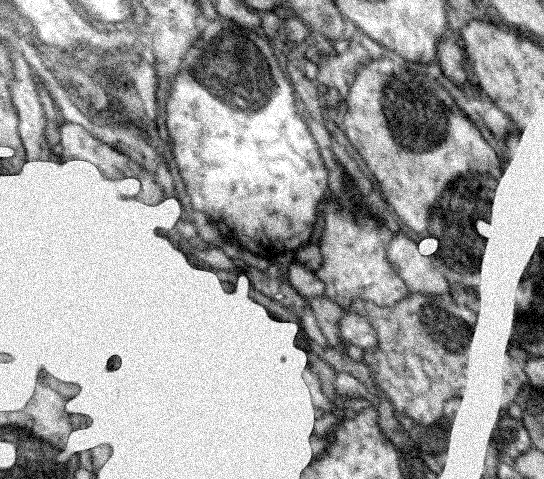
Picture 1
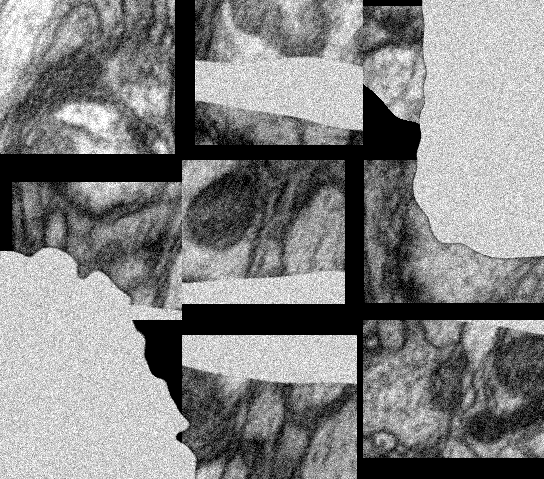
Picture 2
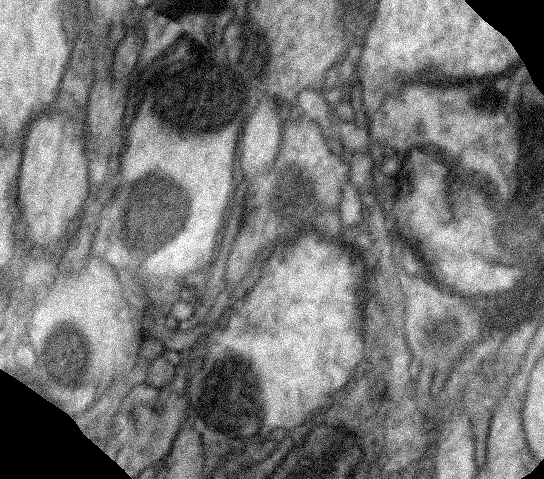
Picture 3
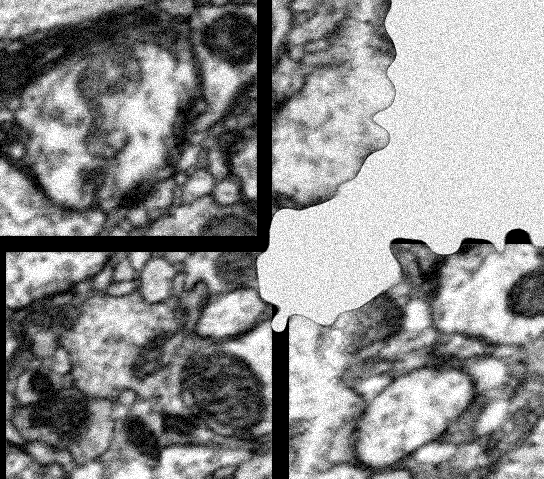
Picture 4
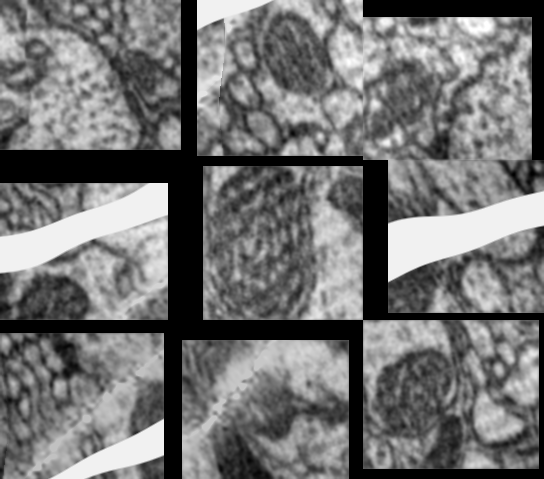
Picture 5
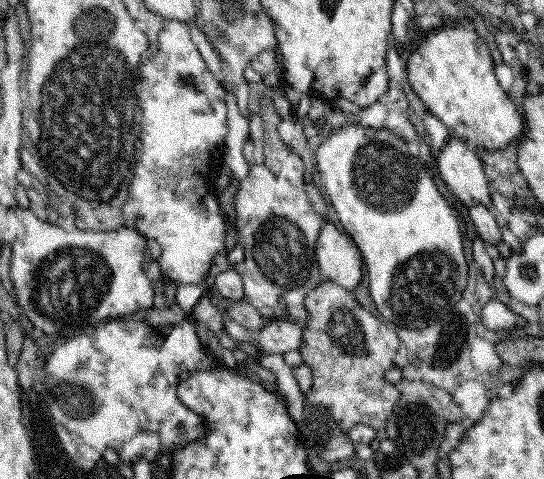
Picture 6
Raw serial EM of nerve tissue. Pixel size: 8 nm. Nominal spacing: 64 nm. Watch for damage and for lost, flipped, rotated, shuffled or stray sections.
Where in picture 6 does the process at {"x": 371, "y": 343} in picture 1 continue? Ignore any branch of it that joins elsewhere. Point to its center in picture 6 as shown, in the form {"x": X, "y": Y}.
{"x": 281, "y": 338}

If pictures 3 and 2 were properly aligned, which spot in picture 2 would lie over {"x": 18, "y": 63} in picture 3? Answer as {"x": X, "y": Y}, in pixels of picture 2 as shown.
{"x": 350, "y": 453}

